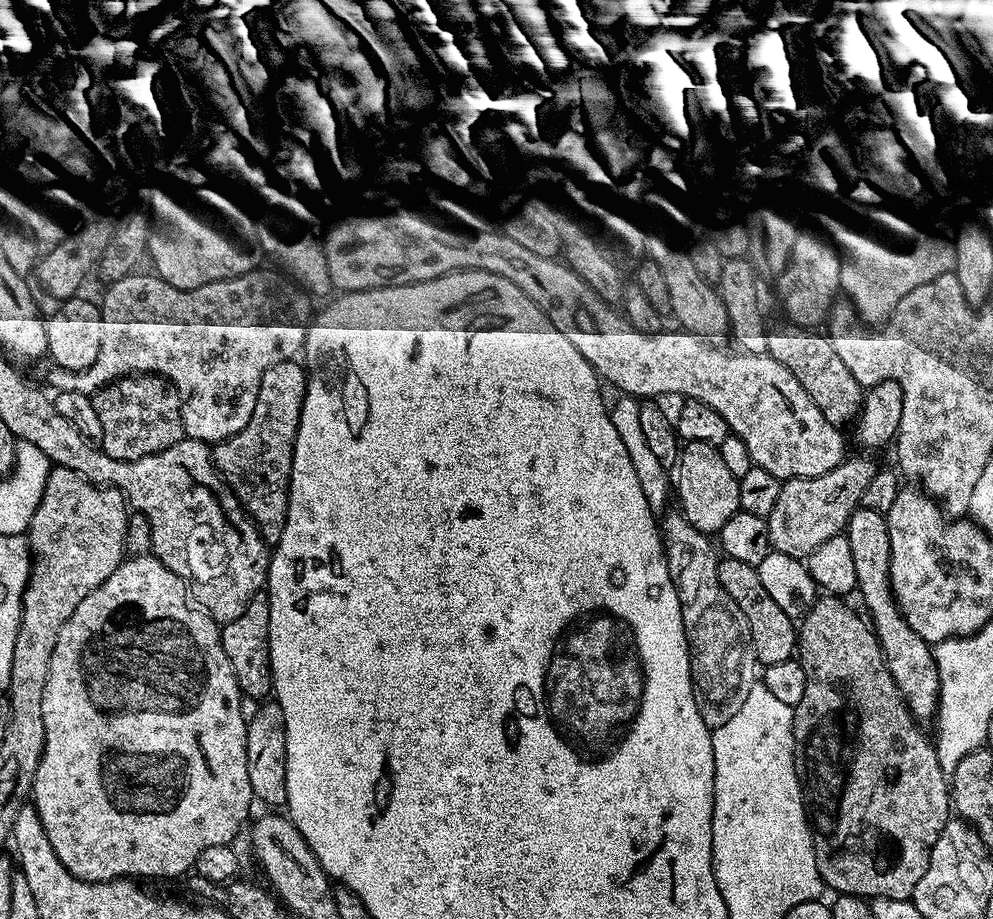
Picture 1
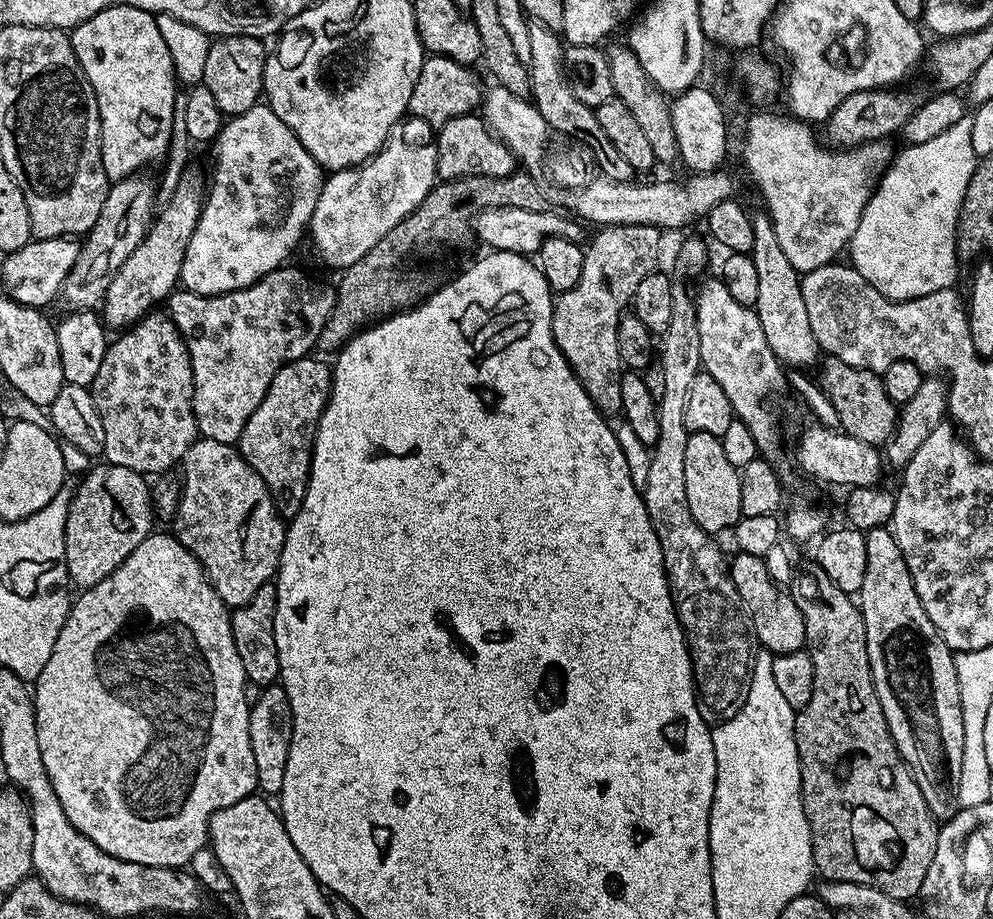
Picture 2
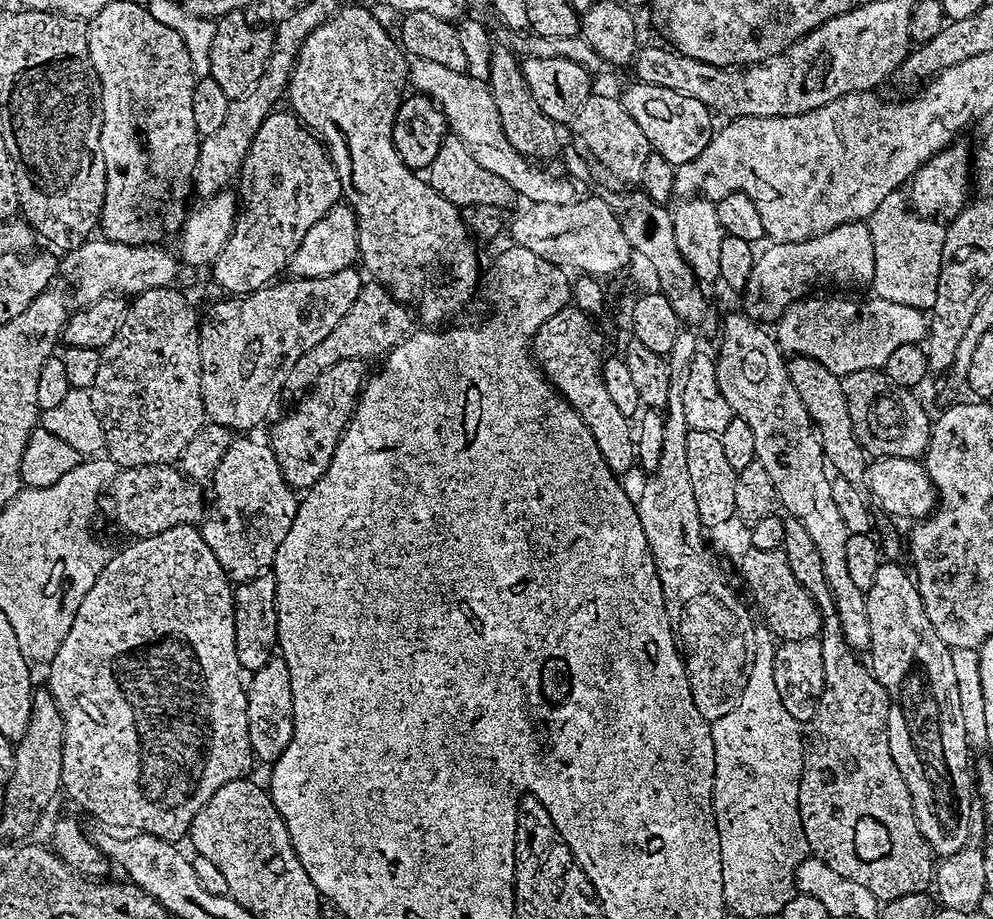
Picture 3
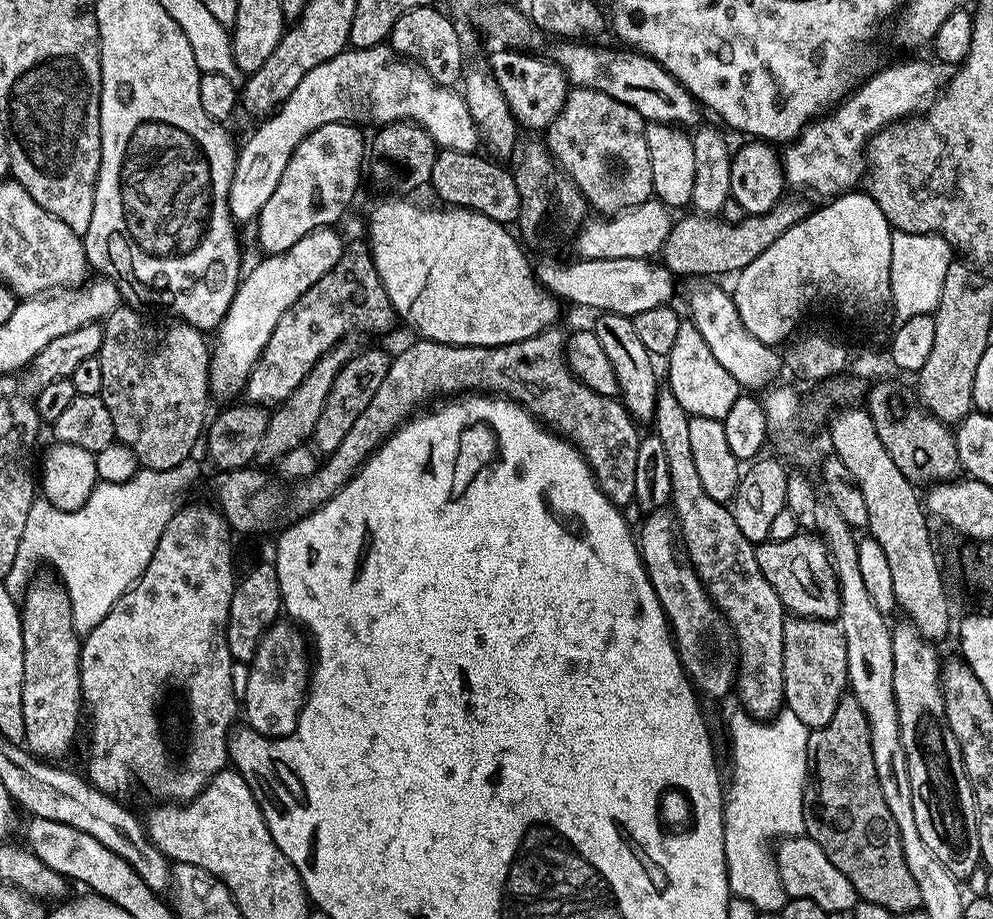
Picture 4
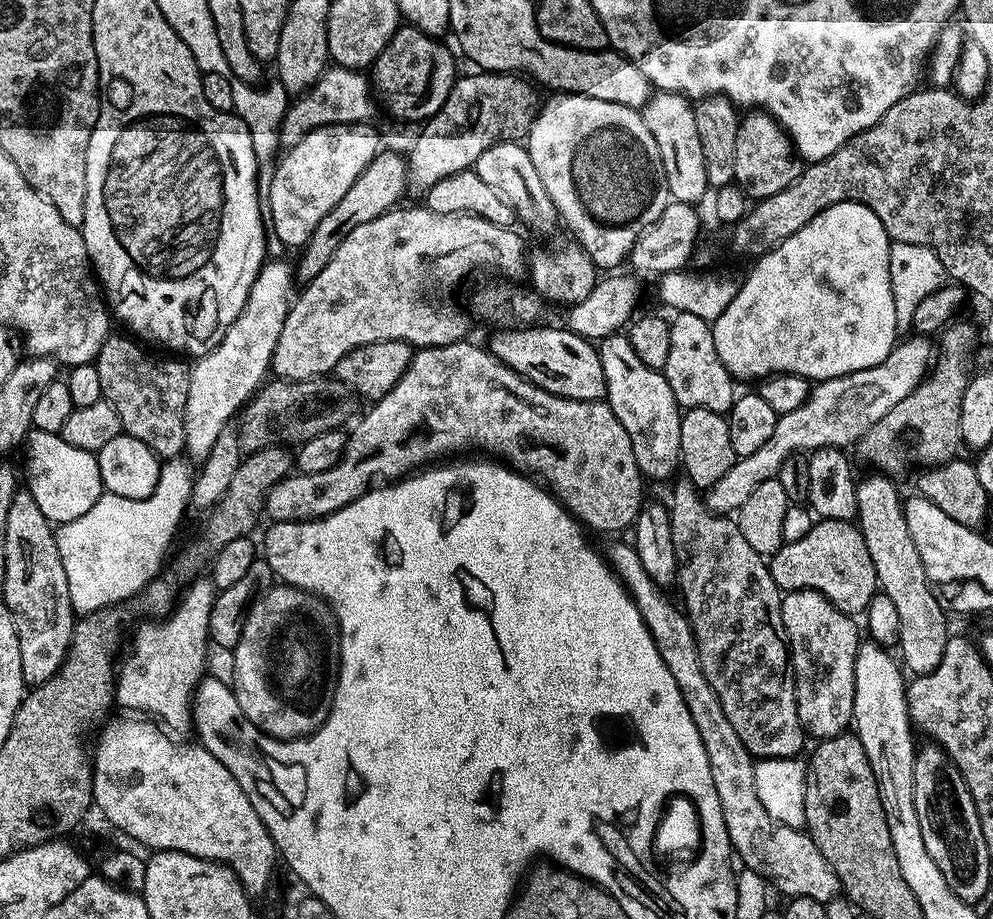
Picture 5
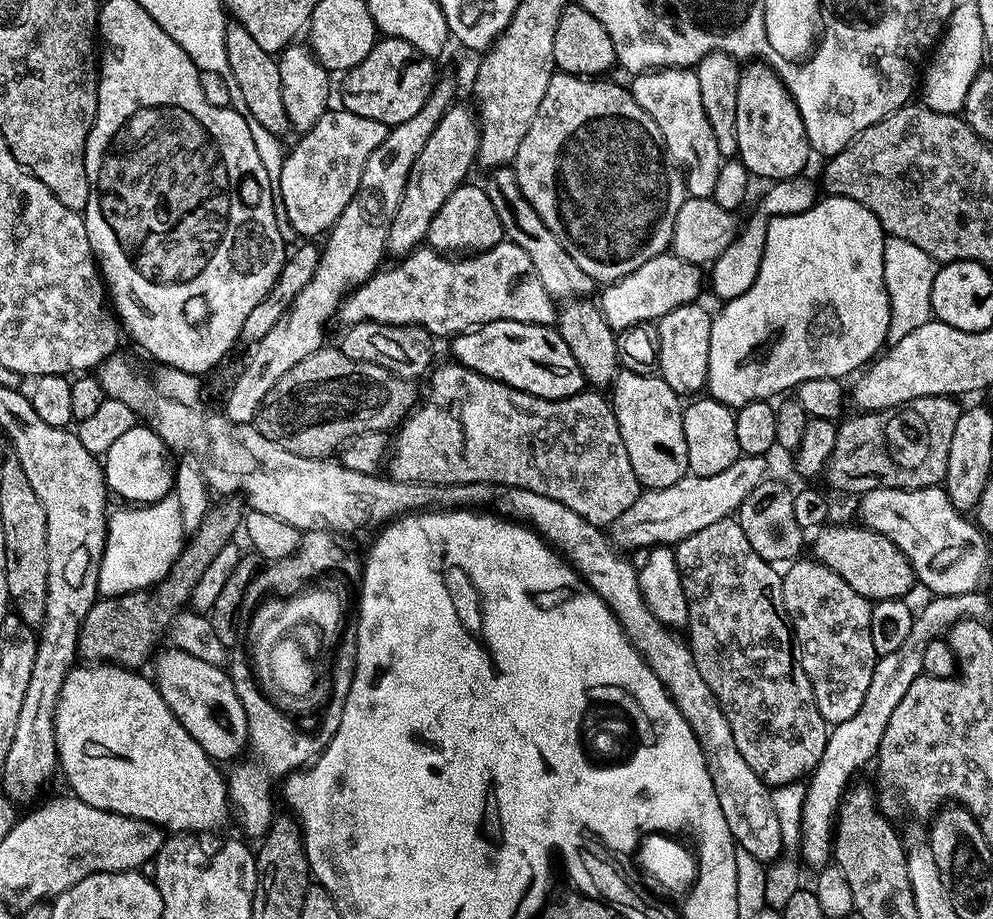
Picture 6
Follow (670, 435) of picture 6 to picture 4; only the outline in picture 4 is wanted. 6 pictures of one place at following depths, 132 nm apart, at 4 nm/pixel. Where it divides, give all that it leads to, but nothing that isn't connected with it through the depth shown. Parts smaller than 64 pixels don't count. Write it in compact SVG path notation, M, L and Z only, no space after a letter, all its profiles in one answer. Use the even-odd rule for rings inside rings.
M600 312L597 315L594 331L598 342L602 342L602 350L606 350L607 357L610 358L610 366L614 366L614 374L618 374L618 386L620 387L619 399L625 408L628 409L628 415L637 421L651 421L656 414L656 393L658 391L658 383L656 384L656 368L654 358L646 350L646 346L642 346L642 342L638 339L638 334L634 334L634 322L632 317L622 312Z

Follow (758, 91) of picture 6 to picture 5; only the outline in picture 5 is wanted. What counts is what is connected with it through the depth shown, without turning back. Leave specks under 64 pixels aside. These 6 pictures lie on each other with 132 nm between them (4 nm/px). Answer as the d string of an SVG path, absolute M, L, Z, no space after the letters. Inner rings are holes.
M752 110L739 121L734 153L734 183L753 201L786 190L800 176L802 161L784 128L767 112Z

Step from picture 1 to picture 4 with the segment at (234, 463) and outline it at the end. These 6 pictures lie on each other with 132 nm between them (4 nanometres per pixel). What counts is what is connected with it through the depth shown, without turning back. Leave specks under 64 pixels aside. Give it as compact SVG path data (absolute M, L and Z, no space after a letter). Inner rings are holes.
M368 348L365 352L364 349L357 351L356 356L350 358L350 362L346 362L346 366L342 366L342 370L338 374L338 378L334 378L334 386L330 386L330 394L322 406L322 418L318 418L318 426L312 431L312 440L317 453L329 454L338 450L338 442L342 442L342 438L346 438L346 434L350 431L350 426L354 426L358 414L362 414L362 410L366 410L366 406L370 406L370 398L374 398L378 386L382 386L382 378L386 378L389 363L389 353L384 353L380 348Z

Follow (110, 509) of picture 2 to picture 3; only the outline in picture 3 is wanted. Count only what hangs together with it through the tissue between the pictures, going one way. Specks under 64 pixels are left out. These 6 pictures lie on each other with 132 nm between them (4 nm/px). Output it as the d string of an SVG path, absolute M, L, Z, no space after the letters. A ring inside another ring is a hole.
M151 464L150 466L138 466L137 468L126 468L117 471L116 476L112 479L110 485L110 493L112 492L112 516L116 519L116 524L124 532L129 532L129 537L139 538L142 536L157 536L162 534L162 530L170 530L174 526L179 524L195 524L199 525L203 521L206 515L206 496L200 493L201 485L195 480L188 479L183 472L180 471L179 467L173 466L172 464Z

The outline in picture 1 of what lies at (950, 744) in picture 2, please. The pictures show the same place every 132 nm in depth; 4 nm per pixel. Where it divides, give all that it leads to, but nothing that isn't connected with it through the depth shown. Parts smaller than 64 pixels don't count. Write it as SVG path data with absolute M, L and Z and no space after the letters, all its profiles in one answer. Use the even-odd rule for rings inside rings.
M864 514L855 521L851 534L860 571L858 604L884 660L889 684L915 735L925 745L939 745L944 729L943 668L934 651L933 641L913 623L899 594L895 575L894 538L890 538L890 526L885 517Z

